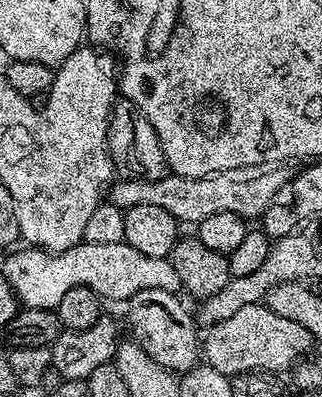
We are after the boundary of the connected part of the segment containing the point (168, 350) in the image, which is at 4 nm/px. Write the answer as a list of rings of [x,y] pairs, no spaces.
[[[136,291],[125,306],[126,317],[130,320],[129,336],[160,367],[170,370],[175,375],[189,372],[200,361],[200,333],[196,328],[195,318],[178,302],[179,298],[168,291]]]

